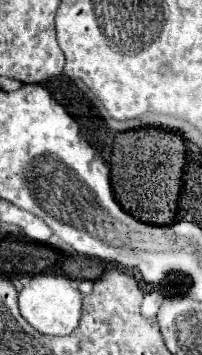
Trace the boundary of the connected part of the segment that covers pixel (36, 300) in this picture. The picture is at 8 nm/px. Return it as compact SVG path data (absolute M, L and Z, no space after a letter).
M32 276L18 294L18 308L24 320L40 334L68 336L80 322L82 294L72 280L64 276Z

